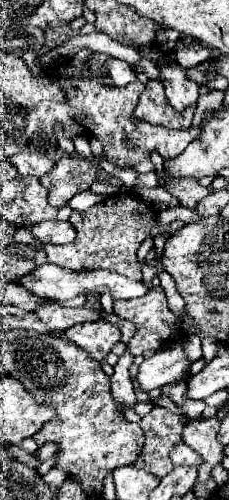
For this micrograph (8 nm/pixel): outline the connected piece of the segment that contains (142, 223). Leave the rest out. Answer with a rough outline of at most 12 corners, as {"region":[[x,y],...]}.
{"region":[[130,192],[68,222],[76,240],[42,246],[68,270],[106,268],[142,281],[136,250],[162,232]]}

